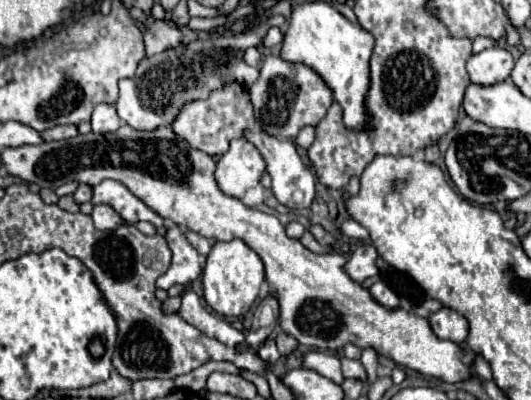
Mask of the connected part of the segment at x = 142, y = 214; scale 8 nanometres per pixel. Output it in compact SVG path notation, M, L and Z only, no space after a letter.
M104 180L98 186L94 186L94 198L92 204L110 204L128 224L146 220L158 226L164 226L166 220L160 218L152 208L148 208L144 202L140 202L126 186L122 186L116 180Z

